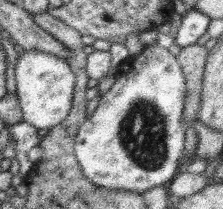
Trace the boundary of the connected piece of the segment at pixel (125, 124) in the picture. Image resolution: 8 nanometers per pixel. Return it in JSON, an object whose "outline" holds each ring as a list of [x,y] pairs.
{"outline":[[[152,43],[148,46],[144,46],[142,53],[138,56],[127,56],[127,58],[118,66],[115,83],[112,85],[108,91],[103,95],[100,95],[100,101],[97,108],[91,114],[82,125],[80,125],[74,139],[74,156],[76,160],[79,161],[80,168],[82,168],[82,173],[86,178],[88,178],[92,183],[104,187],[106,189],[114,190],[124,190],[124,191],[134,191],[136,193],[142,193],[142,191],[148,191],[152,187],[167,185],[172,181],[173,177],[180,171],[183,167],[181,163],[181,156],[184,152],[185,137],[187,124],[184,122],[184,106],[186,97],[186,80],[177,61],[177,57],[174,57],[170,51],[158,43]]]}

